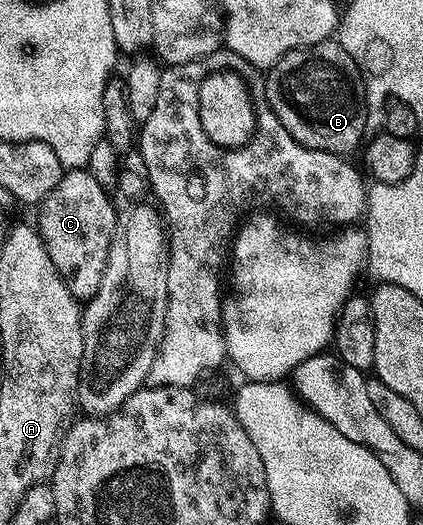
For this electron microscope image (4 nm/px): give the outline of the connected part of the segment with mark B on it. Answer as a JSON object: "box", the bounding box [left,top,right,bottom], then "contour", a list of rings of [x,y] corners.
{"box":[264,40,367,155],"contour":[[[337,40],[288,51],[270,66],[265,77],[264,99],[292,139],[309,149],[339,155],[350,155],[358,144],[363,144],[367,136],[366,81],[352,55]]]}

